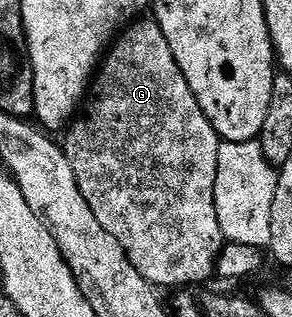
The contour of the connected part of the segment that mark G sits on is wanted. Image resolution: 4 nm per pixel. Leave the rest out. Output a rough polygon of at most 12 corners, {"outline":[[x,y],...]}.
{"outline":[[157,20],[64,132],[148,283],[205,285],[220,137]]}

